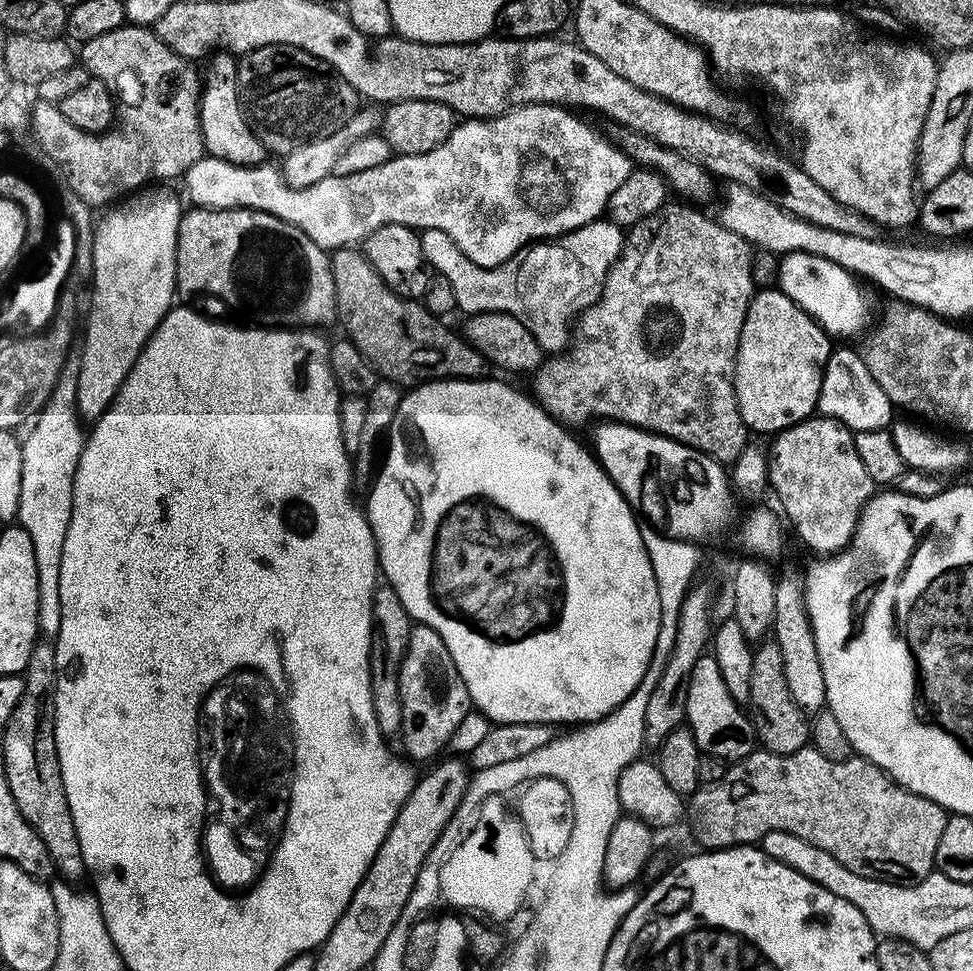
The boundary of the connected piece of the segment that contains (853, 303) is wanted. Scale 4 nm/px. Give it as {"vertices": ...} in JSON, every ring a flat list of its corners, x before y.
{"vertices":[[789,252,781,255,780,273,777,274,775,283,781,292,786,294,797,306,808,316,813,316,819,324,824,327,824,331,829,337,852,336,860,328,860,319,864,316,864,296,860,293,857,277,851,272,847,272,842,266,830,262,821,256,815,256,809,252]]}

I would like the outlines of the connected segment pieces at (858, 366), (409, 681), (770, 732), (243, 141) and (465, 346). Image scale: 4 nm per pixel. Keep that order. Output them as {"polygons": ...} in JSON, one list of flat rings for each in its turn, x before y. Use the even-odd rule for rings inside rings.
{"polygons":[[[839,347,829,356,816,406,819,415,836,419,853,433,886,430,892,426,896,414,895,405,867,370,863,355,857,349,850,348]],[[416,624,410,630,404,657,400,660,398,694,402,698,402,722,398,736,404,739,404,748,409,752,407,755,413,761,431,761,439,757,439,752,451,742,452,735,467,718,470,701,466,682,462,682,462,674,458,674,454,658,450,658,450,650,446,650,446,642,442,642,430,626]],[[764,642,752,653,754,674,750,674,750,719,759,747,779,756,789,756,809,747,810,724,805,712,790,698,786,674,782,670,782,650,774,642],[768,643,768,644,764,644]],[[216,54,211,57,212,69,204,80,205,88,200,97,200,129,204,135,204,150,207,155,228,160,232,164,259,166,265,163,266,149,248,123,242,111,240,95,236,89,237,57]],[[359,247,335,249,330,256,336,290,336,314,342,321,347,339,365,356,369,364,383,379,401,386,428,384,431,380,478,380,489,375,490,365,485,356,459,331,451,332,445,321,424,307,420,300,407,300,399,296,374,270]]]}

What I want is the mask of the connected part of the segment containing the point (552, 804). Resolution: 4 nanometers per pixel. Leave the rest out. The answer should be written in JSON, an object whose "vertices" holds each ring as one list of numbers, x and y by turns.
{"vertices":[[550,775,521,776,518,784,490,790,484,802,494,802,496,810,516,817,522,826,522,834,526,834,532,857,537,862,555,862,566,849,571,830,574,829,575,814,564,788]]}

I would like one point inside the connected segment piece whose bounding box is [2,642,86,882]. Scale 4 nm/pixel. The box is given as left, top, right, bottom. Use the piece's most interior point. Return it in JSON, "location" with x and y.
{"location":[33,771]}

